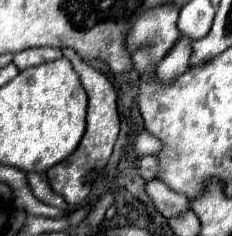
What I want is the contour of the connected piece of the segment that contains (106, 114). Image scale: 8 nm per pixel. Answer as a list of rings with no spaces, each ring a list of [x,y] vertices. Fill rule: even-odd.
[[[65,48],[63,50],[63,56],[71,60],[75,72],[79,74],[85,90],[87,90],[87,96],[89,96],[89,108],[87,108],[87,132],[77,148],[77,152],[73,156],[69,156],[65,162],[53,166],[47,170],[47,177],[50,186],[54,192],[61,194],[65,198],[67,204],[79,204],[87,198],[87,194],[91,192],[89,184],[85,182],[85,176],[93,170],[97,172],[99,168],[105,168],[111,152],[113,152],[113,146],[115,146],[115,140],[117,140],[117,134],[119,134],[119,110],[117,110],[117,94],[115,94],[115,88],[113,84],[107,80],[107,76],[103,76],[101,72],[97,72],[93,66],[89,66],[87,62],[83,62],[79,58],[79,54],[71,48]]]

